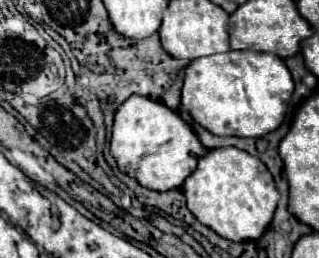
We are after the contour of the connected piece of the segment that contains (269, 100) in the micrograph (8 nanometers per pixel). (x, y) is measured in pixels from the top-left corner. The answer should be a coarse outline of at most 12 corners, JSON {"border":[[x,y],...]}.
{"border":[[230,47],[190,61],[182,107],[214,135],[264,137],[292,75]]}

